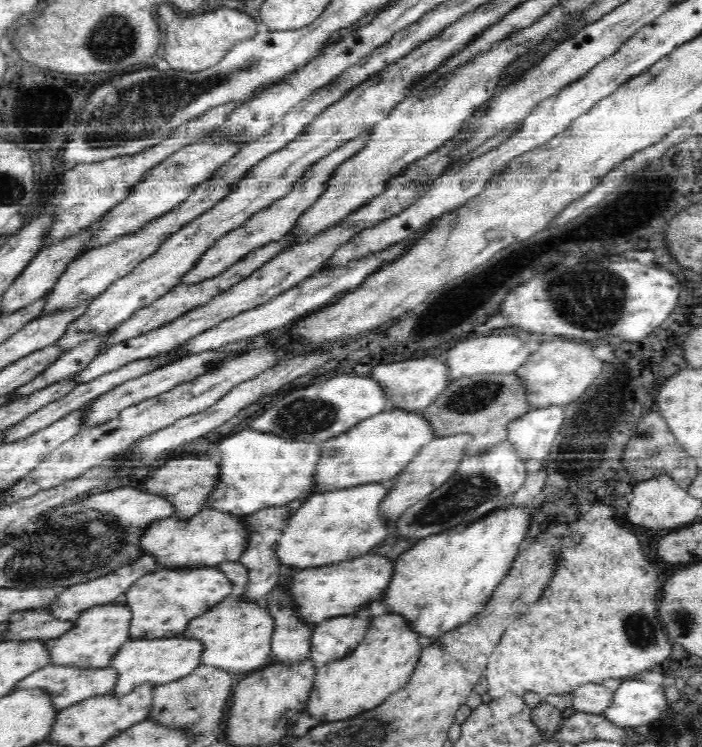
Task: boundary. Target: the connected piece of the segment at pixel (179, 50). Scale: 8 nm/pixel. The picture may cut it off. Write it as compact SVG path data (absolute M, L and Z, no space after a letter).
M168 4L158 8L158 16L166 22L166 46L163 59L174 70L190 72L210 68L228 52L239 40L249 39L256 32L256 21L246 12L232 10L232 8L218 8L214 12L206 12L192 18L180 18Z

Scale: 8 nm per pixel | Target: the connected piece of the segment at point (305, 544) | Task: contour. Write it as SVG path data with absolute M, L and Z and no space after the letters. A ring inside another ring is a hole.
M369 483L341 491L316 493L305 499L304 506L289 516L278 544L275 558L285 568L308 569L342 563L372 550L384 542L391 532L391 524L379 515L379 501L387 495L389 483Z

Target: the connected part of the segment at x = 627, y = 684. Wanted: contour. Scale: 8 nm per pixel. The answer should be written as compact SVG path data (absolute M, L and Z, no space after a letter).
M627 678L613 693L612 704L601 713L616 727L646 725L646 682Z

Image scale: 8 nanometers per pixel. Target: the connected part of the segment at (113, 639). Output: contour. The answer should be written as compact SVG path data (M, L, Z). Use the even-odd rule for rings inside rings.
M105 604L83 610L62 636L44 641L52 664L78 668L106 668L115 652L131 638L128 631L131 611L127 606Z

